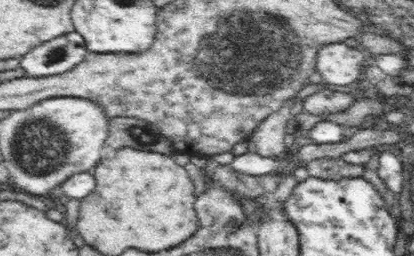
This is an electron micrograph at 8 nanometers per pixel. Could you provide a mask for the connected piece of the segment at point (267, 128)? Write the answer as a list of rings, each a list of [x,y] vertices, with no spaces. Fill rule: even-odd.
[[[296,97],[286,101],[281,109],[264,118],[252,130],[250,138],[256,145],[257,154],[275,158],[279,153],[286,151],[285,135],[287,135],[287,132],[285,127],[287,127],[287,121],[289,121],[289,111],[297,101]]]

